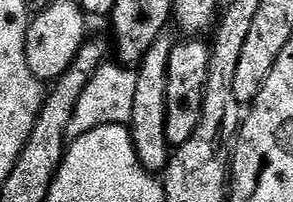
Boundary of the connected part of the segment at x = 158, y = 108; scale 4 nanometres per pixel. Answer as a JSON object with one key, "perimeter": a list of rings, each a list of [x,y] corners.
{"perimeter":[[[166,30],[160,33],[151,49],[144,54],[141,63],[137,65],[136,102],[132,102],[132,118],[128,125],[140,162],[149,172],[155,174],[165,173],[172,155],[172,145],[166,137],[166,91],[168,90],[168,58],[172,58],[176,40],[175,37],[170,37],[170,34]]]}

